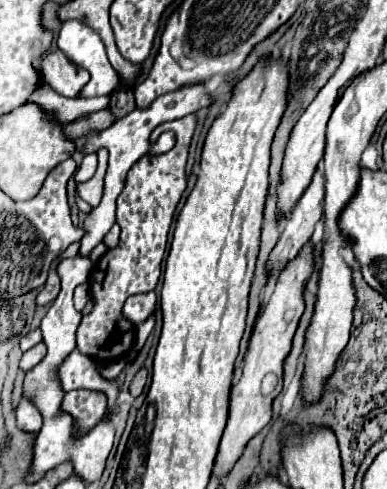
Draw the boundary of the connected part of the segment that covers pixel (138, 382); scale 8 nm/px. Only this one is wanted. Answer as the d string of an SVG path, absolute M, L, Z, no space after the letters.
M140 369L140 371L134 375L132 383L130 383L130 393L132 393L134 397L138 397L138 395L142 393L144 385L146 385L146 369Z

